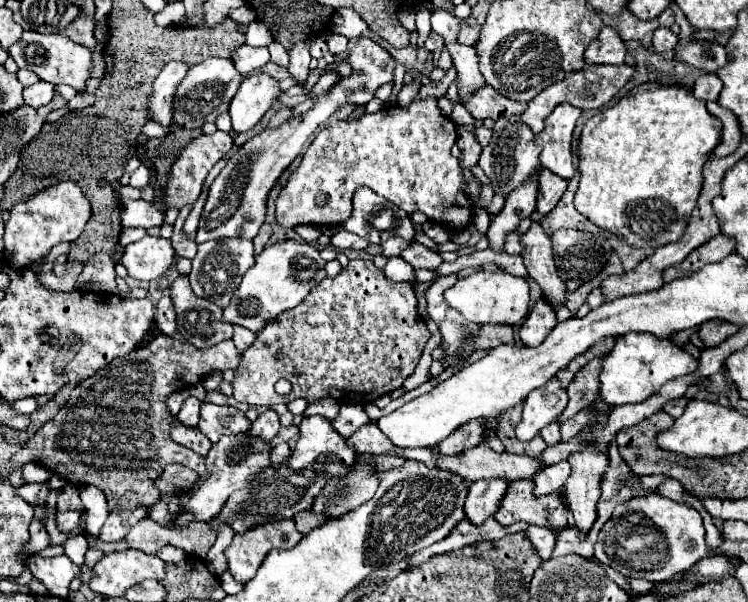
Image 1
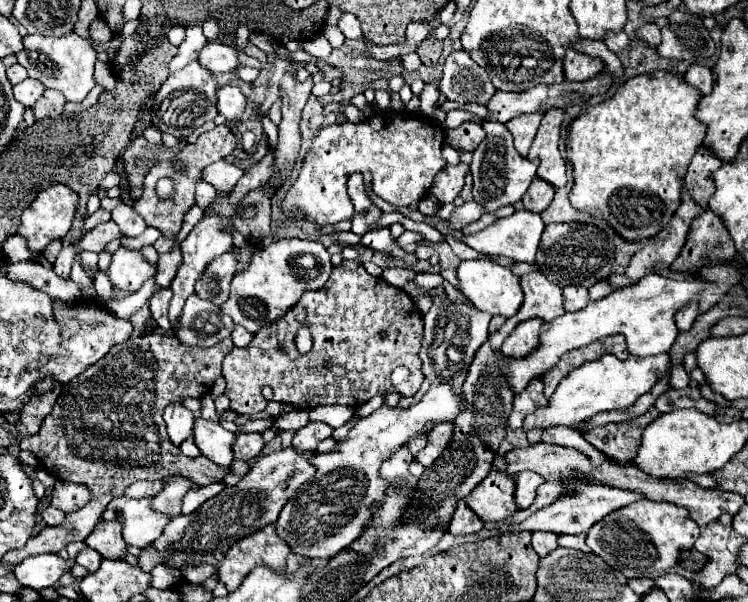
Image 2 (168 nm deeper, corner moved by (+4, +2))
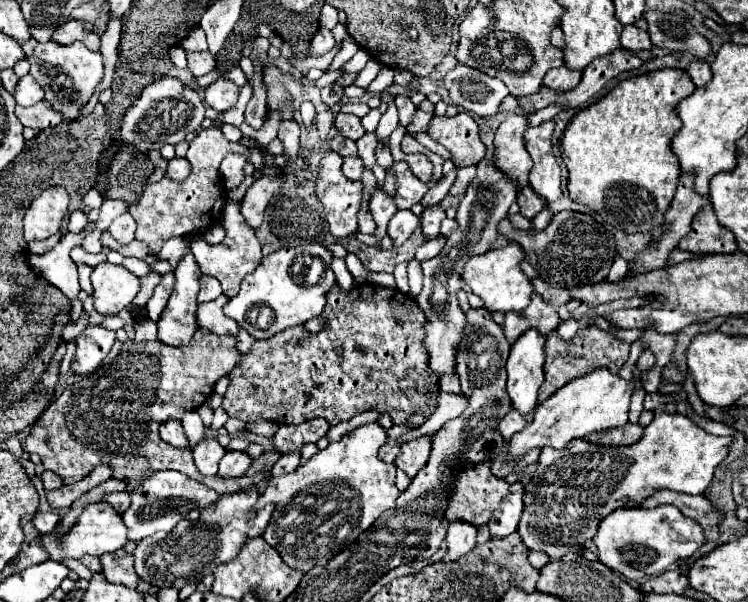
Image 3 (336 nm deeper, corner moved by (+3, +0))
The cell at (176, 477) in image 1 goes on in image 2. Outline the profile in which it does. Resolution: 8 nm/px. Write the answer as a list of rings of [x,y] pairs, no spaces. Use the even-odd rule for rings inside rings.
[[[143,480],[143,482],[135,482],[125,490],[125,496],[129,498],[145,498],[145,496],[155,496],[155,492],[159,492],[159,488],[163,488],[163,480]]]

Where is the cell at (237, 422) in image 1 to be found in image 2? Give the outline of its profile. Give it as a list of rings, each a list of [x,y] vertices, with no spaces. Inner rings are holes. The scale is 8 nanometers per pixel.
[[[195,418],[193,438],[201,454],[211,458],[215,464],[227,468],[233,462],[233,444],[237,440],[237,434],[225,430],[221,422]]]

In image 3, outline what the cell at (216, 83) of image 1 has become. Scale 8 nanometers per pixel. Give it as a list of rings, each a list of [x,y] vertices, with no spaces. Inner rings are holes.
[[[162,78],[146,86],[140,98],[126,110],[120,124],[120,140],[136,152],[160,150],[164,144],[178,144],[204,120],[204,102],[198,92],[184,88],[178,78]]]

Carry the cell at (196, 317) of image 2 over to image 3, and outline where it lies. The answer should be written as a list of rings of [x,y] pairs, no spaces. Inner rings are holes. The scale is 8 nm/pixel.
[[[218,296],[212,302],[200,304],[198,306],[198,324],[200,324],[200,328],[208,328],[208,330],[212,330],[214,334],[220,334],[220,336],[224,336],[224,334],[236,336],[240,332],[240,326],[222,312],[226,302],[228,302],[226,296]]]

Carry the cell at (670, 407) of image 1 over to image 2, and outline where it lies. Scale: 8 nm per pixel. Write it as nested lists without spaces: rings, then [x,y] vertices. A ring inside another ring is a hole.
[[[683,388],[683,390],[667,390],[665,394],[661,394],[655,402],[655,408],[659,412],[671,412],[671,410],[679,410],[679,408],[689,408],[695,406],[697,410],[705,412],[705,414],[715,414],[717,406],[709,400],[705,400],[699,392],[699,388]]]

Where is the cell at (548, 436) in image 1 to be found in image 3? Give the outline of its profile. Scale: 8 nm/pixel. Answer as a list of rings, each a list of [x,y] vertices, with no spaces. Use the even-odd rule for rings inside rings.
[[[654,408],[654,418],[652,418],[652,422],[644,428],[642,438],[640,438],[636,444],[632,444],[632,446],[616,446],[616,448],[612,448],[612,446],[596,446],[596,444],[590,444],[590,442],[586,442],[586,440],[576,440],[576,442],[570,442],[564,450],[544,448],[544,450],[540,452],[534,478],[524,486],[524,510],[522,510],[522,516],[520,516],[520,522],[518,522],[518,534],[520,534],[520,538],[522,538],[522,542],[524,542],[524,546],[526,546],[528,550],[546,552],[550,560],[560,560],[560,558],[566,556],[566,554],[582,554],[586,548],[590,548],[592,538],[594,538],[594,534],[596,534],[596,530],[598,530],[598,524],[600,524],[612,510],[626,508],[628,502],[630,502],[632,506],[640,506],[648,496],[654,494],[654,490],[660,490],[660,488],[668,488],[668,490],[684,492],[684,494],[704,494],[706,486],[712,482],[712,476],[714,476],[716,466],[718,466],[720,462],[724,462],[724,458],[728,456],[728,446],[730,446],[730,444],[732,444],[732,438],[730,438],[730,436],[722,438],[722,436],[708,434],[708,432],[704,432],[700,426],[696,426],[690,418],[686,418],[686,416],[682,416],[682,414],[670,414],[670,412],[662,410],[662,408]]]

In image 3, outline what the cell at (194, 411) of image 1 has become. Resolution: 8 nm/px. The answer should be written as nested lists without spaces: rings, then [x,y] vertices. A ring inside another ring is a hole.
[[[168,420],[160,426],[160,438],[164,442],[168,442],[170,446],[176,446],[176,448],[186,448],[188,446],[188,438],[184,434],[184,428],[178,420]]]

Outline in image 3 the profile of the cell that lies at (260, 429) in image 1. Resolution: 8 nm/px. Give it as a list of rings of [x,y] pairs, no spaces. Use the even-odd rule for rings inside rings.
[[[226,452],[224,458],[220,460],[218,476],[222,476],[222,478],[244,476],[246,470],[250,468],[250,462],[252,462],[252,458],[244,452]]]

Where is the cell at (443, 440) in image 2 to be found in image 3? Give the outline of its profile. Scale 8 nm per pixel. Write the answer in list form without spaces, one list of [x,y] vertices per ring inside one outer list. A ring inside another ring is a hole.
[[[422,436],[422,438],[416,438],[412,442],[406,442],[404,446],[400,446],[396,466],[412,480],[418,474],[418,470],[422,470],[424,464],[428,462],[430,448],[432,448],[432,440],[428,436]]]

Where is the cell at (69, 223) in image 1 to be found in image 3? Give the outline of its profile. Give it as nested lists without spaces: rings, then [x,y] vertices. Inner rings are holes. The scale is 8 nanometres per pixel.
[[[52,186],[34,198],[24,214],[24,238],[46,240],[48,236],[60,232],[62,220],[68,212],[68,192],[62,186]]]

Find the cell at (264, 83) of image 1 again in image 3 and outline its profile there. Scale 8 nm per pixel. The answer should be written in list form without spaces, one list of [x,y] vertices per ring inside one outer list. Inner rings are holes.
[[[226,78],[214,80],[206,90],[204,90],[204,102],[214,108],[216,112],[224,112],[232,108],[238,100],[238,86]]]

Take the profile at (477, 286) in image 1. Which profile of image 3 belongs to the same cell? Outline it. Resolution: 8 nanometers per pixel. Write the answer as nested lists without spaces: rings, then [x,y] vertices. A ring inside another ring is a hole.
[[[508,244],[498,250],[490,250],[488,254],[470,258],[470,262],[464,266],[462,280],[468,284],[468,288],[480,296],[486,302],[486,308],[490,312],[516,312],[524,310],[528,306],[528,298],[532,296],[534,288],[530,278],[520,270],[520,262],[524,260],[524,250],[518,244]]]

